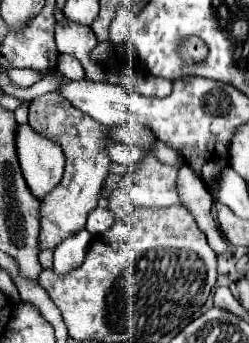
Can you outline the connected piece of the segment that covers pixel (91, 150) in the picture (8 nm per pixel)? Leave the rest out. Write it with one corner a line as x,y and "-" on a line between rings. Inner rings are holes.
58,91
46,93
32,101
28,123
36,131
42,131
50,139
58,141
64,151
64,157
66,157
62,181
42,199
42,207
40,207
40,213
42,213
40,249
46,249
46,247
56,247
62,239
74,235
76,231
80,231
86,225
86,217
92,209
96,209
104,181
110,175
112,159
108,155
108,147
118,141
110,139
108,127
100,125
98,121
90,119
88,115
82,115
82,111
78,111
74,105
70,105
68,99
64,99
62,93
58,93

